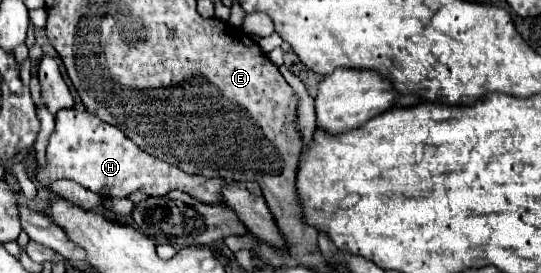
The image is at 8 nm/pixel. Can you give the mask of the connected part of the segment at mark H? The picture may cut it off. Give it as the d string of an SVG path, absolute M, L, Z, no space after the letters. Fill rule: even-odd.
M74 108L62 110L56 114L56 128L54 128L54 134L50 136L50 142L46 148L46 158L48 158L48 162L44 168L38 170L38 166L36 166L36 178L40 180L42 186L48 186L50 182L60 180L60 178L68 178L68 180L78 182L80 186L84 186L86 190L90 190L102 198L110 198L110 196L112 198L128 198L136 190L146 192L148 196L166 196L172 190L182 190L182 192L188 192L190 196L194 196L196 200L214 204L214 202L222 202L222 190L228 186L228 182L222 178L190 176L174 166L146 154L130 138L126 138L124 132L120 132L116 126L98 120L94 114L90 114L86 110L74 110Z

